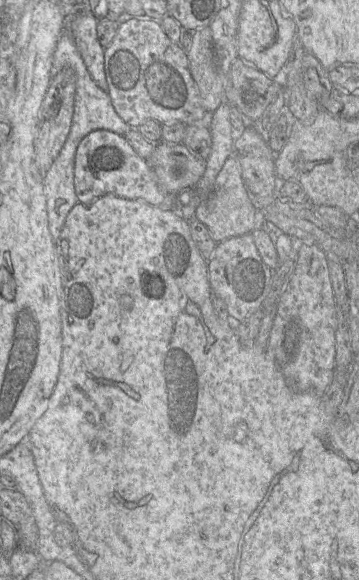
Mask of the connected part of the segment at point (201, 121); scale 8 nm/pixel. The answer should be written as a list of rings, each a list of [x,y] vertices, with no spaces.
[[[124,16],[111,44],[104,50],[104,71],[112,105],[130,127],[136,128],[147,120],[156,120],[161,124],[181,122],[210,128],[213,112],[208,112],[203,106],[199,89],[189,70],[186,51],[169,39],[157,20]]]

